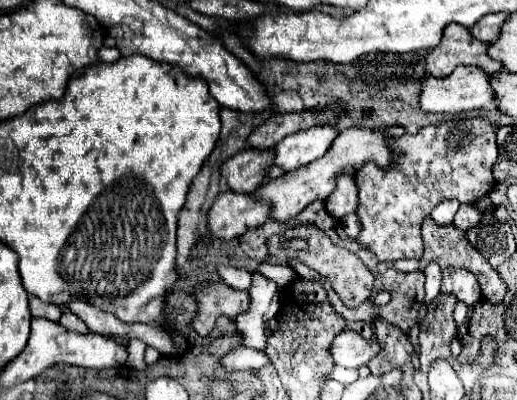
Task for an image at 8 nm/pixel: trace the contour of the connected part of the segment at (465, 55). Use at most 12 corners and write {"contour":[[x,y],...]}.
{"contour":[[449,24],[439,46],[425,56],[433,76],[457,66],[501,68],[461,24]]}

